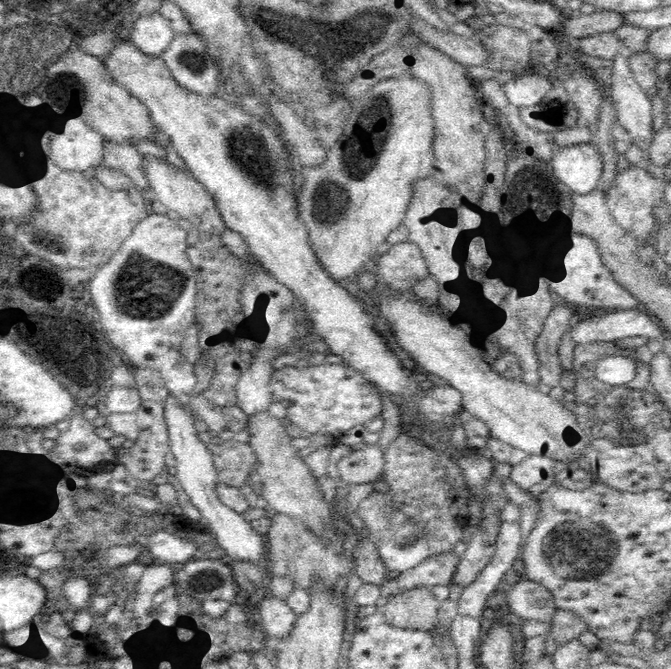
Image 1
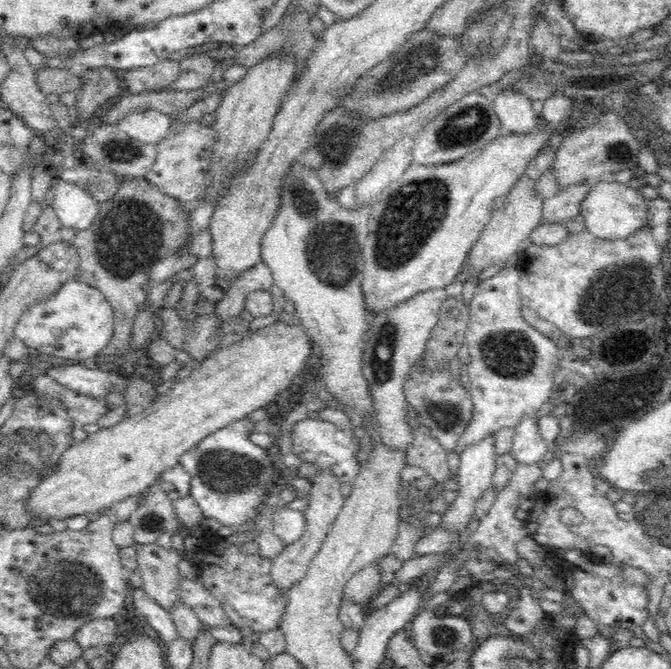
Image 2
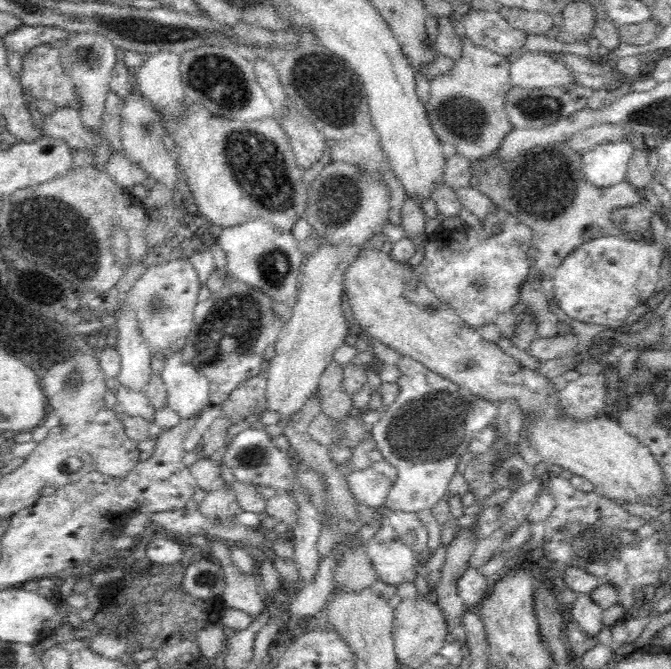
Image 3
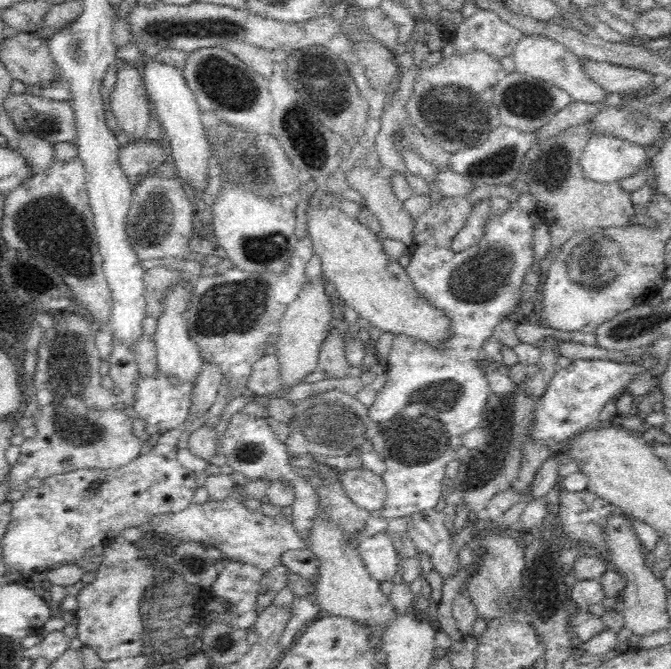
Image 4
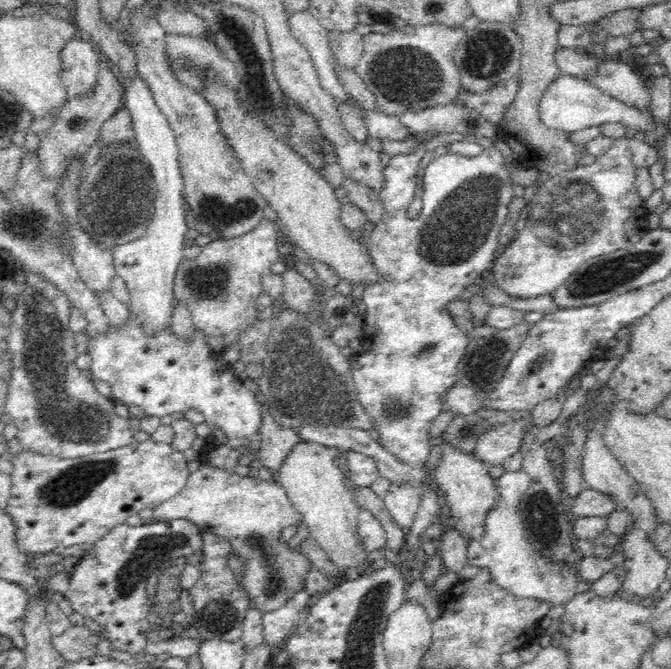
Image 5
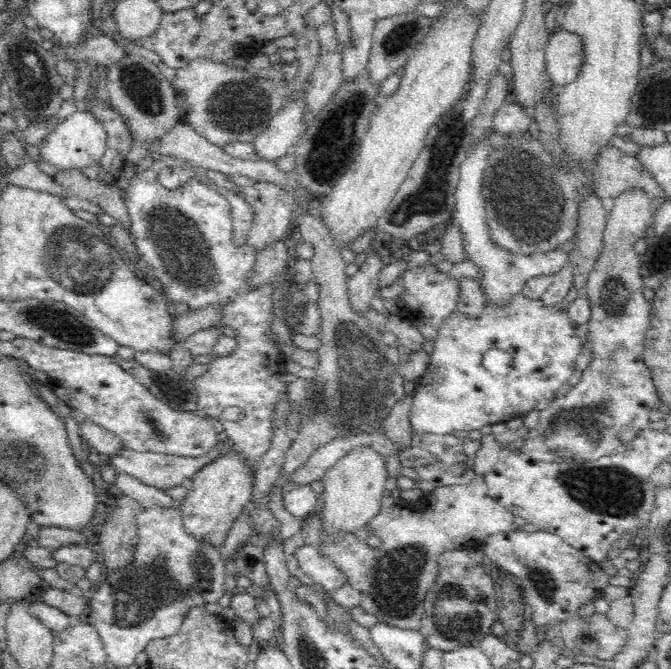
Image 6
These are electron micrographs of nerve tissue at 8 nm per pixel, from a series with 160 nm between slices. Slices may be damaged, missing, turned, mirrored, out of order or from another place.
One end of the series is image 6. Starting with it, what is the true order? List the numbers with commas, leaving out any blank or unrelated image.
6, 5, 4, 3, 2, 1

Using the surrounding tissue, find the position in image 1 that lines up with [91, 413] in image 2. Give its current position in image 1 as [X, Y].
[560, 368]

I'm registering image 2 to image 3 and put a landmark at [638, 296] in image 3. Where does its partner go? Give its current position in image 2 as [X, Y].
[32, 335]

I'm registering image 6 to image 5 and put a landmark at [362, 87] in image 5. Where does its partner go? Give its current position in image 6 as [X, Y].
[271, 117]

